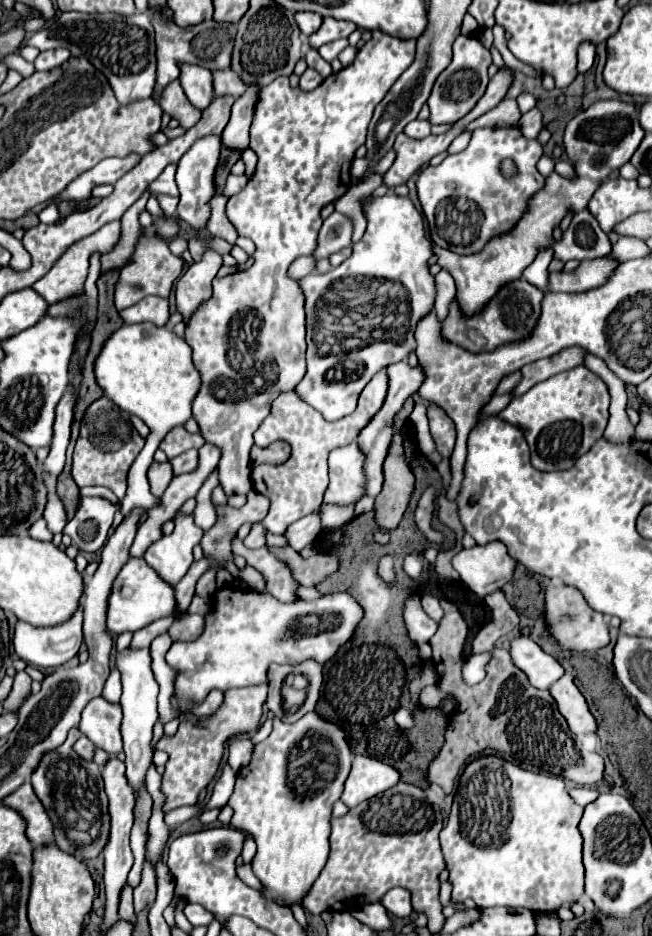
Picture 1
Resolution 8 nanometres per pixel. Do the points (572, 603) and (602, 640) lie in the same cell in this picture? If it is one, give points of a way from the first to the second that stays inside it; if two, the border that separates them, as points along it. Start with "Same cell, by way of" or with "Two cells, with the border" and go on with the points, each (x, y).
Same cell, by way of (584, 618)

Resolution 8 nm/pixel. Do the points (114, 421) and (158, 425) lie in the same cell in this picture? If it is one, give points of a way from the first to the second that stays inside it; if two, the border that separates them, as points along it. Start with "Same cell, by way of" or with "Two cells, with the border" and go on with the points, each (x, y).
Two cells, with the border (104, 395), (107, 395), (118, 406), (118, 409), (122, 409), (122, 411), (126, 411), (126, 413), (130, 415)

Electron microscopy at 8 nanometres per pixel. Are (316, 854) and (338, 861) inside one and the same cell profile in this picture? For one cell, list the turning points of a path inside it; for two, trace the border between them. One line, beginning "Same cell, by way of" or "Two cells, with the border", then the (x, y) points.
Two cells, with the border (301, 904), (308, 889), (319, 877), (321, 870), (323, 870), (327, 863), (330, 854), (329, 838), (332, 817)

